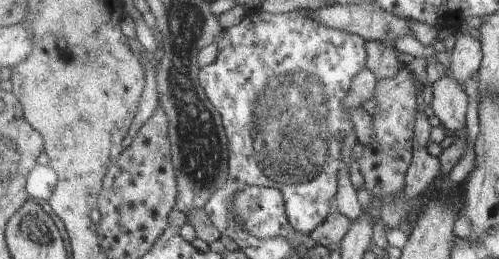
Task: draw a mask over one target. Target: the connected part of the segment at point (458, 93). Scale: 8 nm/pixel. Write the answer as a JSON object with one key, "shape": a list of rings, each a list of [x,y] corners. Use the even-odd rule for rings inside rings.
{"shape":[[[446,73],[432,87],[432,108],[441,124],[454,131],[466,127],[469,97],[463,83]]]}

